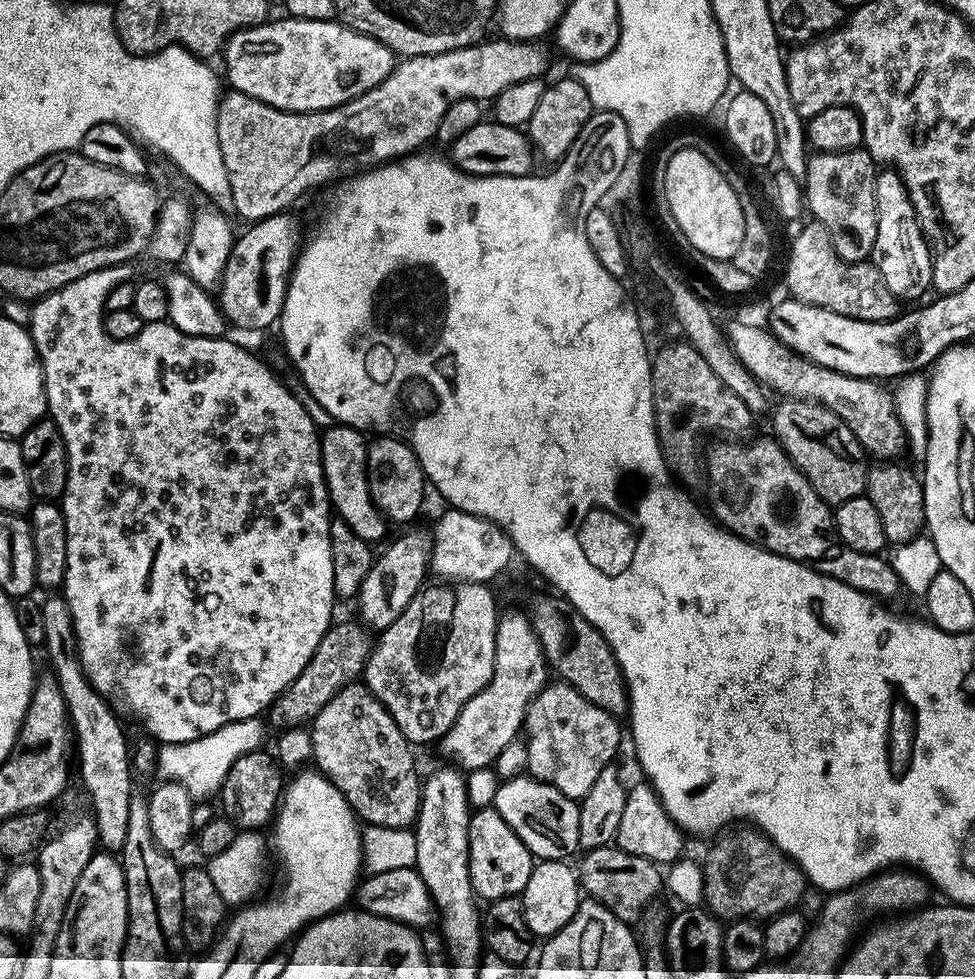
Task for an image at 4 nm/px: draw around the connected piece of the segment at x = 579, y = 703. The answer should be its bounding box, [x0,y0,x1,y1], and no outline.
[522,683,621,802]

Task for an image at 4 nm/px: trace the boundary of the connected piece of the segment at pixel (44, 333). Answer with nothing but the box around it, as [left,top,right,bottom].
[26,264,337,744]

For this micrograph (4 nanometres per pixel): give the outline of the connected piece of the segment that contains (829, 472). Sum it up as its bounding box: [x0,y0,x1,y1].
[771,398,869,506]

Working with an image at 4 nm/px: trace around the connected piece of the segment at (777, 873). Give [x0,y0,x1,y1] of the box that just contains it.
[702,826,806,922]

